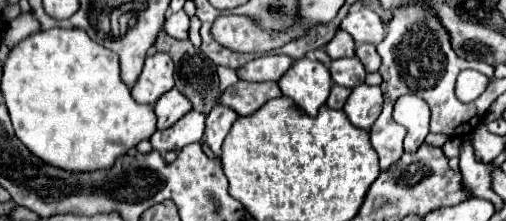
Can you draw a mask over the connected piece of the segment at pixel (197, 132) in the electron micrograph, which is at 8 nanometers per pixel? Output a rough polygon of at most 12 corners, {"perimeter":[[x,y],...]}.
{"perimeter":[[190,110],[150,136],[158,152],[182,150],[204,136],[206,114]]}

